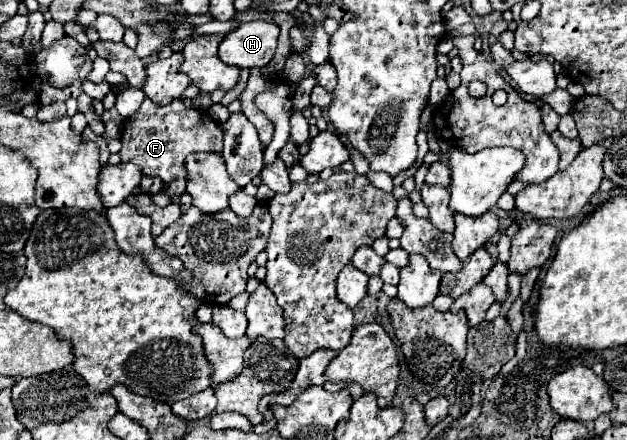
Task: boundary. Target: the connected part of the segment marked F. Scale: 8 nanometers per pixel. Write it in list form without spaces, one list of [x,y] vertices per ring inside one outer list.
[[[146,97],[138,113],[124,121],[120,143],[122,143],[120,149],[122,161],[136,163],[144,175],[160,177],[168,185],[166,193],[174,197],[182,195],[188,183],[184,167],[186,155],[198,151],[222,153],[222,127],[210,117],[206,109],[186,107],[182,99],[174,99],[168,105],[158,105]]]

